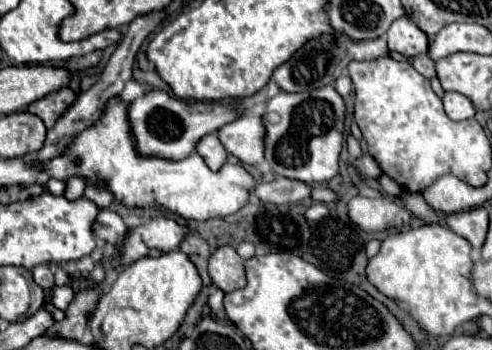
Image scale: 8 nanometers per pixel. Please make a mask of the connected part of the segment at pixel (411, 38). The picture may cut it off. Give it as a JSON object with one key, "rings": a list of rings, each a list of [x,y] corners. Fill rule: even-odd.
{"rings":[[[407,16],[391,24],[391,28],[387,30],[387,42],[391,52],[399,52],[409,58],[427,52],[427,36],[417,26],[413,26]]]}

